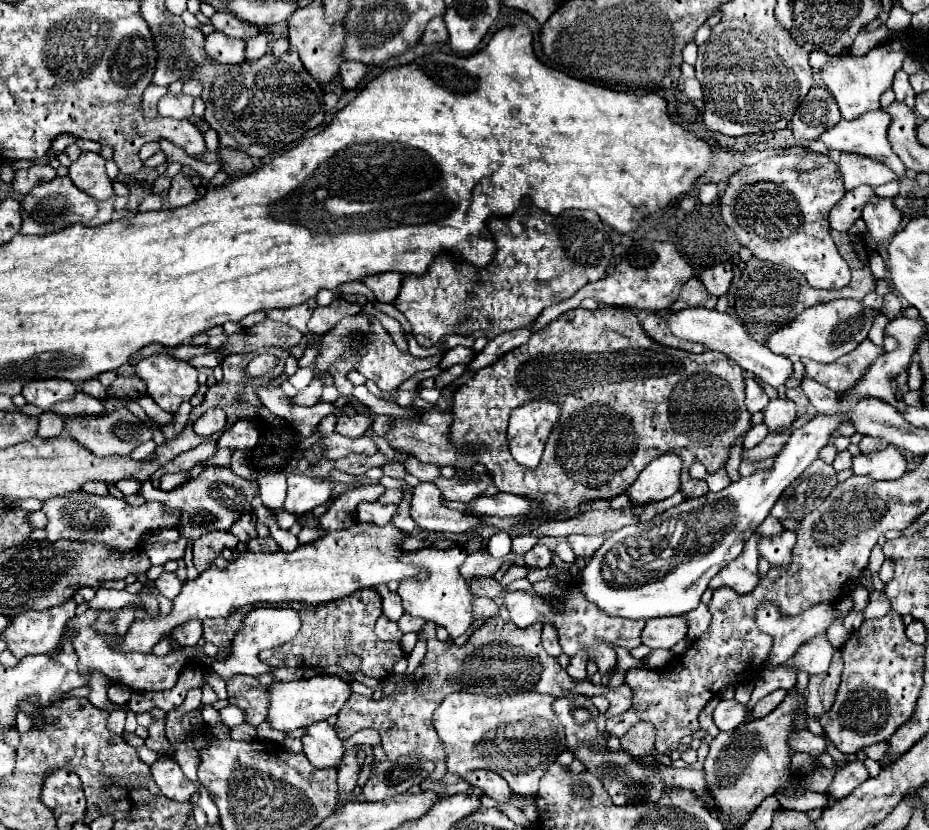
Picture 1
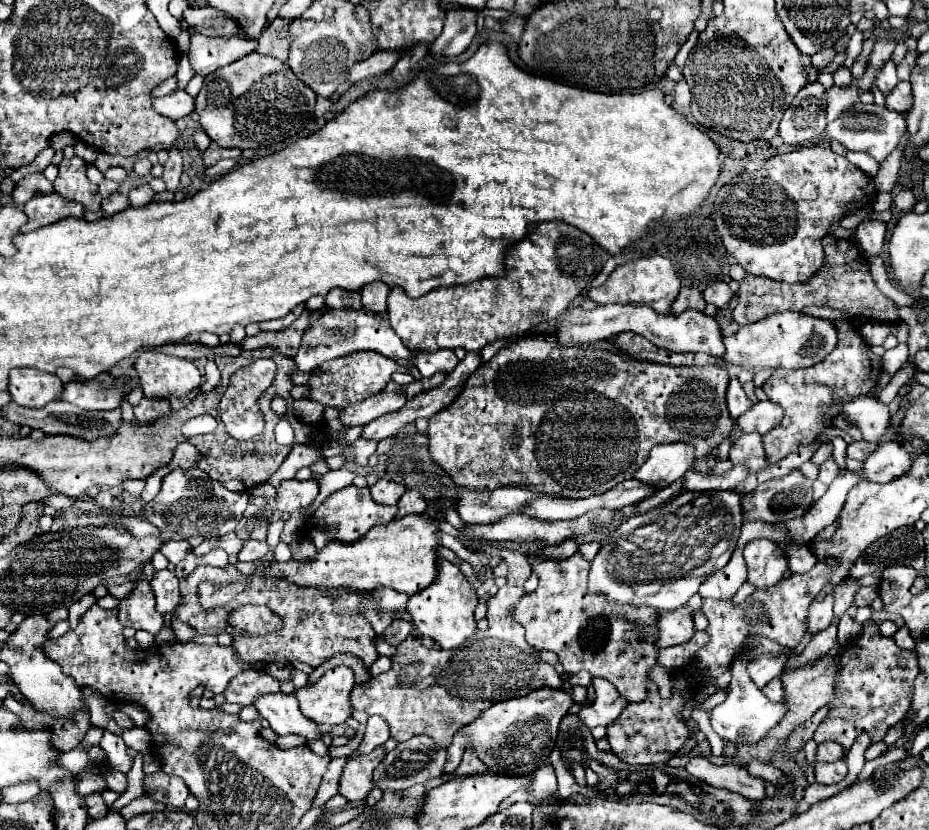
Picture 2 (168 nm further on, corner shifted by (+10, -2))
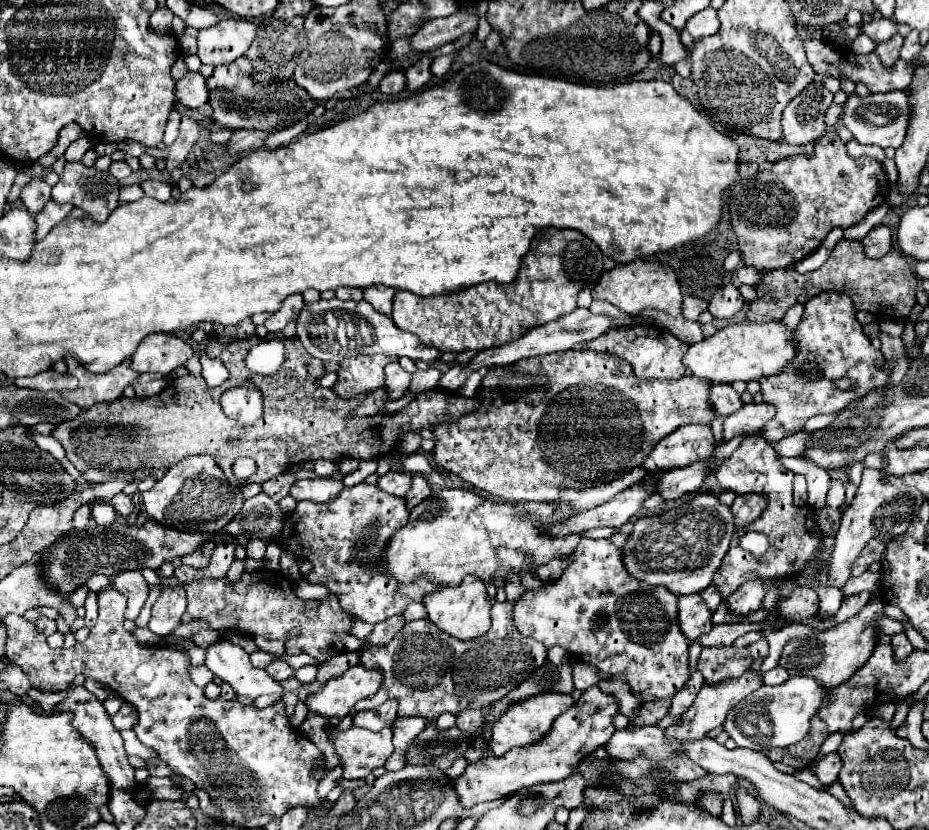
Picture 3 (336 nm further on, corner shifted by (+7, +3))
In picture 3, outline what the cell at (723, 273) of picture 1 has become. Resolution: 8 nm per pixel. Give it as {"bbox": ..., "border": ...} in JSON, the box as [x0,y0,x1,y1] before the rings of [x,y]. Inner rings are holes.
{"bbox":[709,285,745,319],"border":[[[727,285],[713,295],[713,299],[709,303],[709,313],[715,319],[731,319],[743,307],[745,307],[745,299],[741,297],[739,289],[735,285]]]}

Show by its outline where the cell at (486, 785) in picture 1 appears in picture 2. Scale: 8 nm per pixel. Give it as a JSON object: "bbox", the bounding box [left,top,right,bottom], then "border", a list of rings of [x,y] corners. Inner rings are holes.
{"bbox":[444,750,488,782],"border":[[[466,750],[460,766],[458,766],[452,774],[448,774],[448,776],[444,778],[444,782],[448,782],[450,778],[464,778],[466,774],[488,774],[488,768],[484,766],[484,762],[478,760],[470,750]]]}

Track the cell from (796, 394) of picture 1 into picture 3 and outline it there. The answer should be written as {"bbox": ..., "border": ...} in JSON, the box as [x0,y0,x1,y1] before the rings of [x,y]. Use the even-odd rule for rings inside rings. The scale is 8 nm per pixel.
{"bbox":[759,291,887,441],"border":[[[837,291],[819,293],[805,303],[805,313],[793,339],[797,347],[795,359],[779,375],[759,379],[763,401],[771,403],[777,411],[765,425],[763,437],[767,441],[779,441],[801,431],[805,421],[813,415],[839,413],[851,401],[887,383],[885,373],[877,369],[883,355],[873,349],[855,313],[853,301],[849,301],[845,293]]]}

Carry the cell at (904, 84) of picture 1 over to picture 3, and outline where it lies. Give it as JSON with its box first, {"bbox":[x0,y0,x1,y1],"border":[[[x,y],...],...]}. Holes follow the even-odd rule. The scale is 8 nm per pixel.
{"bbox":[875,33,903,67],"border":[[[897,33],[897,35],[893,35],[893,39],[889,39],[889,41],[881,43],[881,45],[877,45],[877,49],[875,49],[875,51],[879,53],[881,63],[883,63],[885,67],[891,67],[891,65],[897,61],[901,45],[903,45],[903,37],[901,37],[899,33]]]}

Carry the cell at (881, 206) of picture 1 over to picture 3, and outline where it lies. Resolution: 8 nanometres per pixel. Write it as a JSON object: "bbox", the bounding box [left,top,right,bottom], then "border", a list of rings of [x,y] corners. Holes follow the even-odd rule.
{"bbox":[863,225,893,259],"border":[[[877,225],[873,227],[865,239],[863,239],[863,249],[865,249],[865,255],[867,257],[873,257],[873,259],[879,259],[883,255],[887,255],[893,247],[893,241],[891,241],[891,231],[889,227],[885,225]]]}

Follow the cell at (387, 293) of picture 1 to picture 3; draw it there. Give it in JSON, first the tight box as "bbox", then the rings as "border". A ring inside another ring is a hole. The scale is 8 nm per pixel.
{"bbox":[365,285,393,315],"border":[[[373,285],[365,289],[365,301],[369,301],[373,305],[373,309],[377,309],[379,313],[391,315],[391,303],[393,303],[393,287],[383,287],[383,285]]]}

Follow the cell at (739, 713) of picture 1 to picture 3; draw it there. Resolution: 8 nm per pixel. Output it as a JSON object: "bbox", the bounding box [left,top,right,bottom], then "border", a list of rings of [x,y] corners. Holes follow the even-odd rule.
{"bbox":[723,675,831,751],"border":[[[795,675],[789,681],[769,687],[761,685],[757,693],[751,693],[741,701],[739,707],[731,709],[723,729],[737,743],[737,747],[753,749],[753,751],[771,751],[775,747],[789,747],[801,741],[811,727],[811,719],[819,713],[819,709],[829,701],[831,691],[825,689],[813,677]]]}

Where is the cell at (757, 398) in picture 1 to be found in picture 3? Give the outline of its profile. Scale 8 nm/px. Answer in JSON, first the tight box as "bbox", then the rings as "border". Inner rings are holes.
{"bbox":[709,385,743,415],"border":[[[713,385],[709,391],[709,403],[715,415],[731,415],[743,407],[741,395],[731,385]]]}

